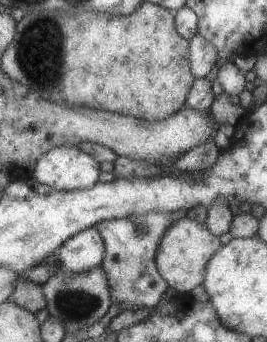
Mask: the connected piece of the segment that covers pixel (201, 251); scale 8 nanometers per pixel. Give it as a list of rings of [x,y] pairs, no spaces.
[[[186,216],[176,219],[161,236],[155,252],[155,265],[159,275],[169,288],[177,293],[187,293],[197,287],[203,279],[207,260],[220,248],[221,243],[204,225]]]

